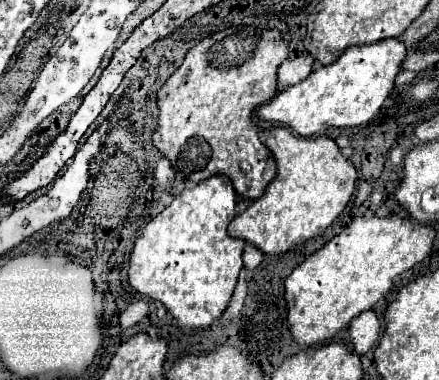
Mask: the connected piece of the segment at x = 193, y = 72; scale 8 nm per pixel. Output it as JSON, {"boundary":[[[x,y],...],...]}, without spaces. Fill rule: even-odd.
{"boundary":[[[266,29],[258,37],[254,57],[242,61],[238,69],[214,69],[206,61],[206,49],[210,49],[210,37],[194,45],[182,65],[158,89],[158,127],[152,133],[152,143],[170,159],[182,179],[202,183],[210,175],[226,175],[240,197],[254,201],[274,179],[276,161],[258,139],[252,119],[254,111],[276,95],[276,69],[288,57],[288,47],[276,29]]]}

